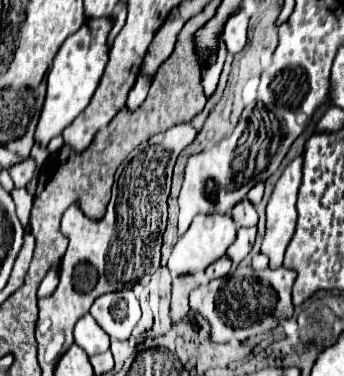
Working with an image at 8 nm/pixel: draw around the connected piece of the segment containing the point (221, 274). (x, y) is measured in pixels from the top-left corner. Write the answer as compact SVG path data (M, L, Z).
M222 256L215 262L213 262L208 268L206 268L205 273L209 280L215 278L226 278L229 275L232 266L232 261L226 256Z

